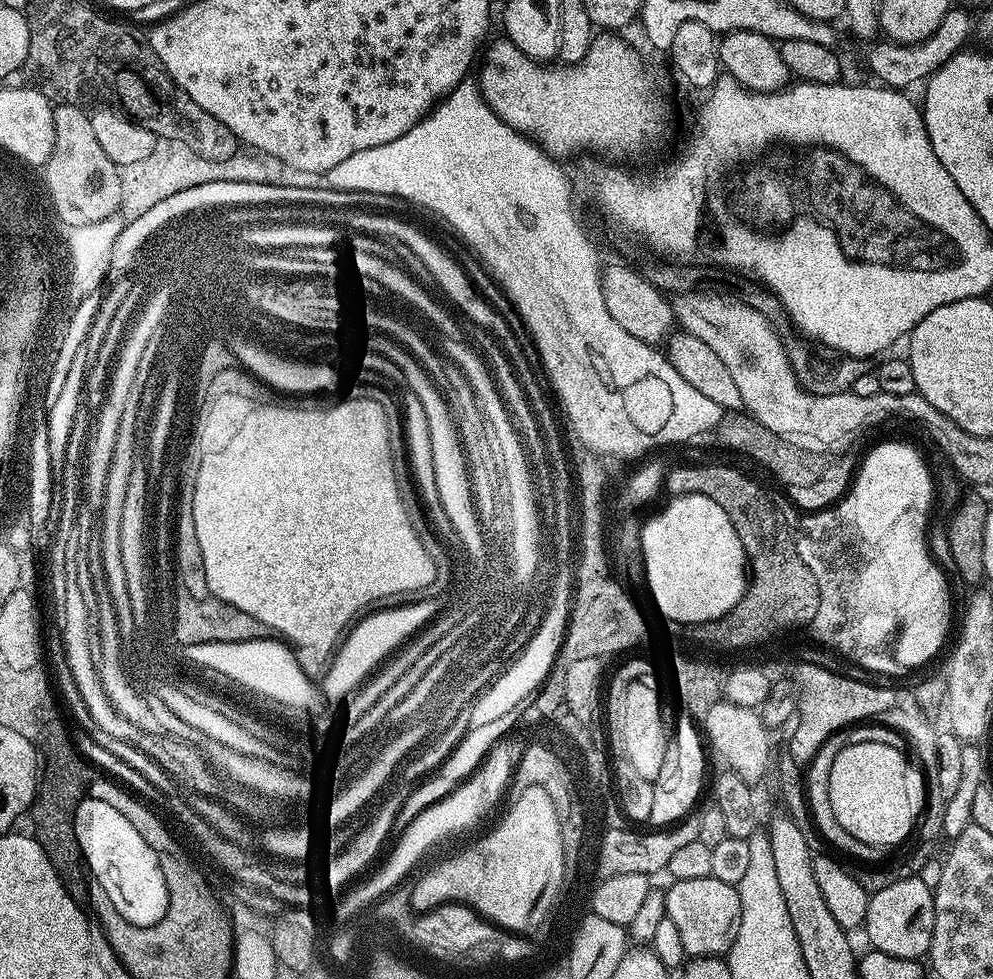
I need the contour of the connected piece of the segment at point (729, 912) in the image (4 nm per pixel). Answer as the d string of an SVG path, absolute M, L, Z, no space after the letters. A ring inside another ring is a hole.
M714 876L672 880L664 892L664 901L670 922L678 926L685 957L723 957L732 948L742 922L740 893Z

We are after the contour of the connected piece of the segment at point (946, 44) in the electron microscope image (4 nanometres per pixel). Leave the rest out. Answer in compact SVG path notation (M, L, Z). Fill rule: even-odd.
M953 6L948 9L946 18L942 26L930 38L926 38L920 44L897 44L887 38L873 43L868 52L868 68L877 76L877 81L883 82L887 87L897 90L908 90L911 84L919 85L927 81L933 72L944 67L950 58L954 58L965 47L964 44L974 36L974 16L968 12L963 12L959 6Z

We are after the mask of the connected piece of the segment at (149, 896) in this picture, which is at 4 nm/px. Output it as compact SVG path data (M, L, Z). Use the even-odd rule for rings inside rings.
M91 798L79 801L73 814L72 835L79 841L79 847L86 850L95 840L121 840L124 852L115 852L108 848L105 852L96 852L92 861L87 861L87 871L93 872L95 883L106 890L110 902L126 918L126 922L134 922L134 926L154 926L168 909L168 887L164 877L165 869L160 868L161 857L155 851L146 850L142 834L132 828L132 820L122 818L114 806L106 806L106 802L98 802ZM96 824L96 828L95 828Z

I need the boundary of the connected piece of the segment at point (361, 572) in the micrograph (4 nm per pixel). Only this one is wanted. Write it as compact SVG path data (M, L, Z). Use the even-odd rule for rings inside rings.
M225 398L219 400L212 412L205 416L204 421L195 425L200 461L197 466L197 484L194 486L193 516L198 546L202 546L206 582L213 594L222 598L222 602L238 606L238 610L246 610L246 614L254 614L258 622L266 622L273 633L279 634L295 649L306 675L310 678L319 677L333 659L342 633L368 608L366 601L372 600L374 594L378 597L393 597L403 594L408 586L419 590L420 585L432 582L432 568L435 565L433 553L427 552L426 544L418 542L417 535L411 531L410 520L406 518L406 510L402 510L402 498L398 498L398 482L394 482L388 441L389 417L384 415L378 402L352 401L347 398L341 399L339 404L328 410L302 410L295 406L279 408L276 404L264 402L248 405L244 400Z

